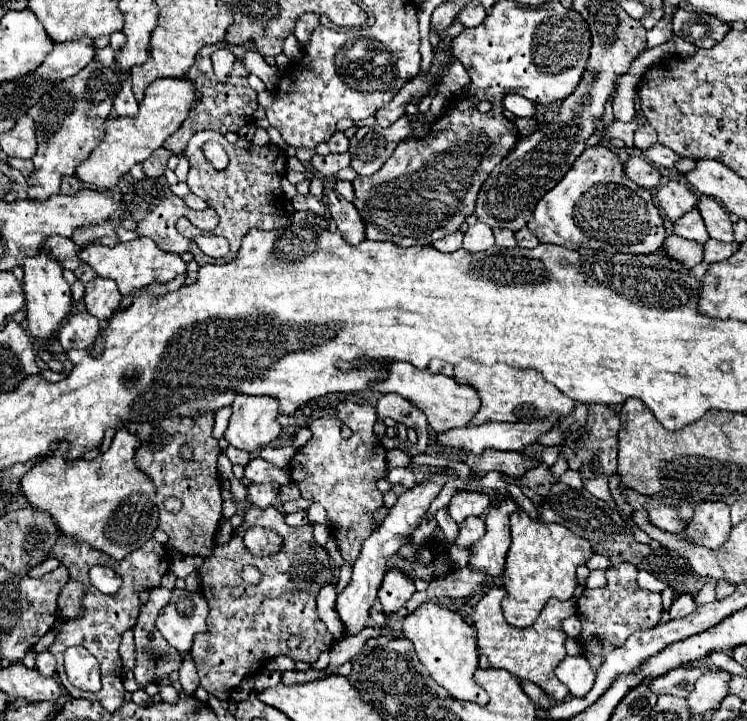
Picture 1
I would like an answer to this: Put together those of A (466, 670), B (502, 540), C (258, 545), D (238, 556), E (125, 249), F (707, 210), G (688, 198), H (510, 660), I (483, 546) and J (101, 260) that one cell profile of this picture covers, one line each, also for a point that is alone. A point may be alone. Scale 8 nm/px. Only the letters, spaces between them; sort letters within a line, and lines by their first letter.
A
B I
C
D
E J
F
G
H

